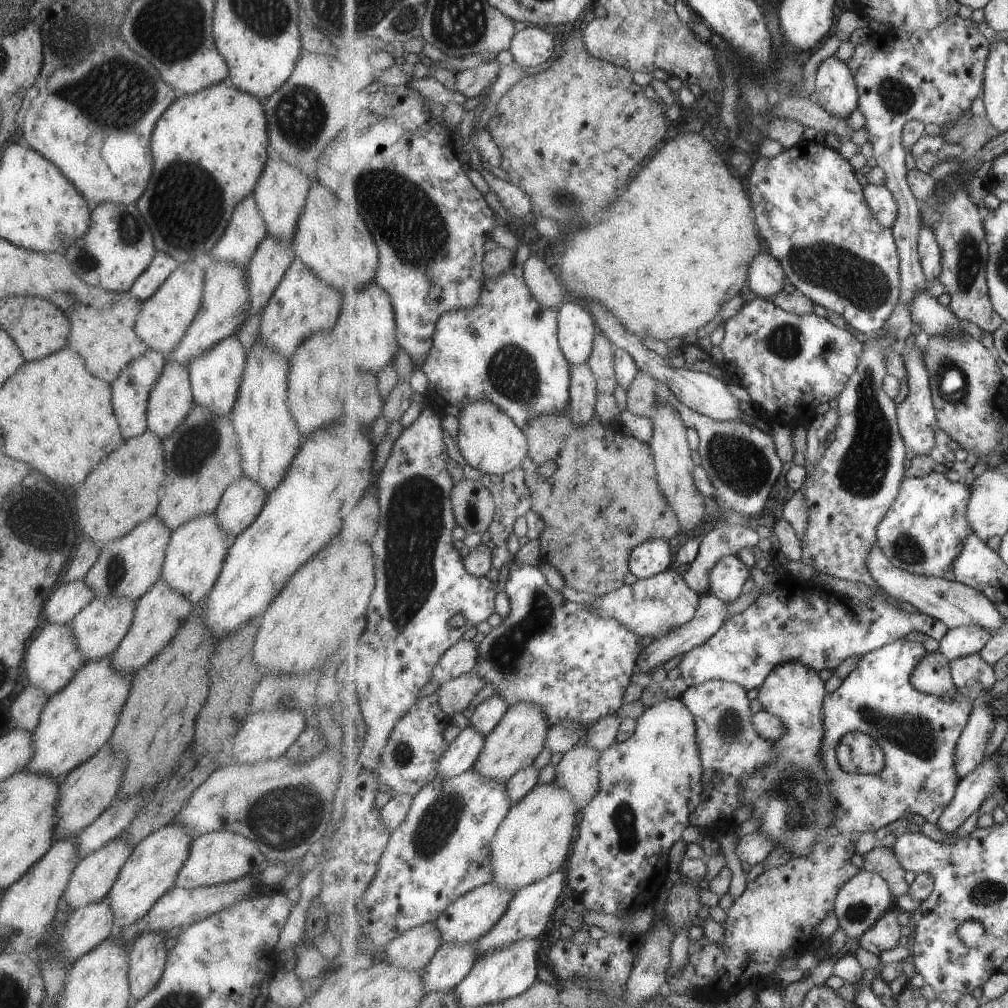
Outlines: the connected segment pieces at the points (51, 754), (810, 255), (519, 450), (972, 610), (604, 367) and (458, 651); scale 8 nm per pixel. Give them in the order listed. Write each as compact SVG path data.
M109 656L84 661L69 679L69 682L59 692L49 696L42 708L39 722L32 732L33 756L27 769L44 775L51 775L55 780L72 771L79 763L93 756L112 735L117 724L119 713L127 700L130 691L131 678L123 671L118 671L111 663Z
M802 140L795 146L784 149L782 153L775 157L769 158L757 155L746 179L749 183L749 192L752 192L756 221L760 228L760 236L763 243L767 246L770 253L781 263L786 276L789 278L791 284L795 286L796 291L800 290L814 303L841 314L844 320L857 332L871 335L886 326L888 320L892 318L897 304L900 303L902 291L901 259L895 233L891 227L887 228L880 220L877 220L876 214L870 207L868 198L864 193L865 188L863 188L863 184L857 178L857 171L859 170L855 170L847 158L843 158L841 152L829 147L825 142Z
M489 399L469 401L458 412L457 444L466 462L485 475L500 475L516 469L529 452L528 436L509 413Z
M878 543L872 546L872 551L866 561L878 587L886 592L892 601L896 599L897 602L909 602L922 613L945 621L950 629L957 628L960 624L980 626L991 631L995 636L996 632L1005 624L1001 612L995 608L994 602L986 594L957 580L924 577L901 570L889 560Z
M601 330L596 334L594 349L588 360L597 379L598 392L613 394L617 388L618 378L615 368L617 346Z
M461 639L457 644L454 644L444 654L444 658L440 660L440 663L436 666L436 670L433 673L431 682L438 682L439 686L443 683L449 682L463 673L475 670L480 659L480 650L478 646L475 646L475 642Z

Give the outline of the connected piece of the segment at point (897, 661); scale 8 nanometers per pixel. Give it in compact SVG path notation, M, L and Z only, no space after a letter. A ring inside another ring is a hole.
M904 639L896 640L891 644L886 644L877 650L868 652L862 656L859 666L848 676L844 678L843 684L838 688L837 691L828 694L824 700L824 723L825 723L825 736L821 747L821 760L828 776L828 787L832 794L834 804L836 807L834 810L835 820L832 822L832 826L836 829L836 833L849 834L849 832L877 832L879 828L885 828L889 824L893 824L895 820L901 820L901 818L907 818L910 821L927 821L934 825L939 824L940 816L948 810L948 806L952 803L953 797L956 795L957 787L960 784L960 776L956 769L956 746L964 734L965 727L968 726L972 710L974 709L974 701L971 700L967 695L961 696L961 700L958 702L957 698L953 698L949 693L944 695L938 695L937 693L926 693L913 686L911 675L913 670L917 668L917 665L921 662L921 659L929 651L925 649L923 644L917 641L909 641ZM849 731L863 731L870 737L873 737L884 750L886 756L886 763L881 772L870 774L870 775L854 775L844 771L844 768L839 764L837 745L840 740Z

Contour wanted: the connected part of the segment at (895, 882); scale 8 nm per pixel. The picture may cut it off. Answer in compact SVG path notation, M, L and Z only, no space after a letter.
M876 845L863 856L863 868L866 871L880 874L888 881L890 889L896 897L908 895L909 884L905 880L907 872L892 848Z

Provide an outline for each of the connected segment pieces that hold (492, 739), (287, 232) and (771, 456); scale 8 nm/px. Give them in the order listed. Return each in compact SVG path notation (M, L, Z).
M517 703L501 719L497 728L487 736L485 746L474 767L492 779L508 781L517 772L531 766L544 750L548 740L550 720L548 714L535 703Z
M271 154L268 156L252 194L269 235L273 235L276 239L283 239L291 245L294 226L297 217L301 214L309 187L309 177L296 166L287 164Z
M677 402L676 408L683 416L684 422L688 427L692 427L699 434L699 454L701 465L709 473L713 484L717 487L718 494L715 496L717 500L724 501L734 512L738 512L741 516L753 516L757 514L761 516L767 508L769 496L773 496L775 492L775 484L781 476L783 470L783 460L779 456L776 440L774 437L761 432L759 428L753 424L749 424L748 420L737 421L718 421L714 418L702 415L689 408L685 403Z

